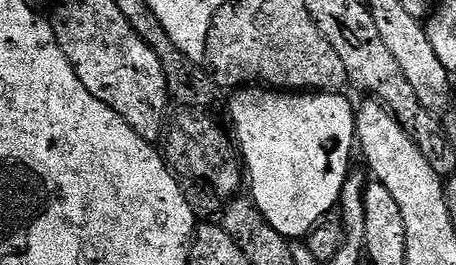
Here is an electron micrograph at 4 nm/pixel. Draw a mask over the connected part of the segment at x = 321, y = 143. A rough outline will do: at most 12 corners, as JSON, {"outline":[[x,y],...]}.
{"outline":[[249,85],[228,103],[250,196],[285,239],[339,204],[344,93]]}

